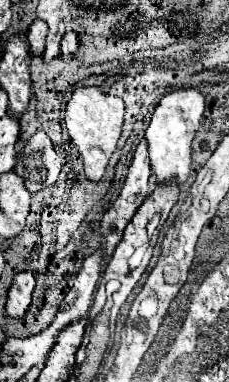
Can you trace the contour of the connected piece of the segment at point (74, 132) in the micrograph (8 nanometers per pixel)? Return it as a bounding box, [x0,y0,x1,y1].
[65,87,123,181]

